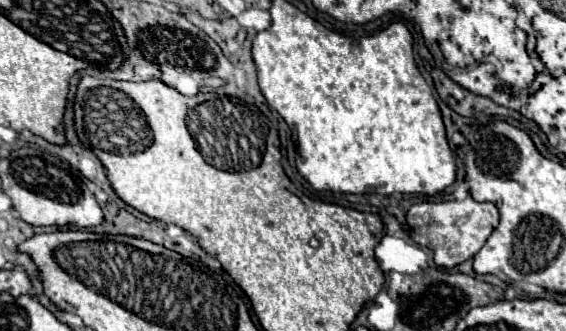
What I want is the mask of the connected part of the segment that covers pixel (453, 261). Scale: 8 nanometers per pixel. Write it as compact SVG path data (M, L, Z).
M470 195L464 201L440 201L440 203L416 203L406 213L406 225L410 229L410 237L434 253L434 261L438 267L452 269L462 261L474 257L494 227L498 225L498 209L494 203L478 203Z

